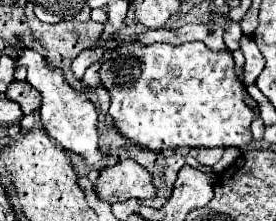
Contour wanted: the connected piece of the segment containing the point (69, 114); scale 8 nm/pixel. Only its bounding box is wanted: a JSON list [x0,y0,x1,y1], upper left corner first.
[17,48,103,166]

